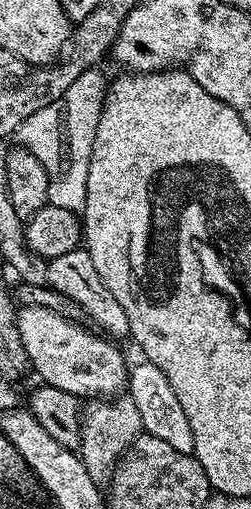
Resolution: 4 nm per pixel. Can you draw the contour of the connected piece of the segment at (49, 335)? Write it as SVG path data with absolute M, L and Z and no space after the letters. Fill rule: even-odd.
M38 305L21 306L16 328L22 337L31 370L40 374L41 384L66 389L66 393L79 395L84 401L119 396L127 388L130 363L124 360L115 342L95 330L87 331L82 324Z

